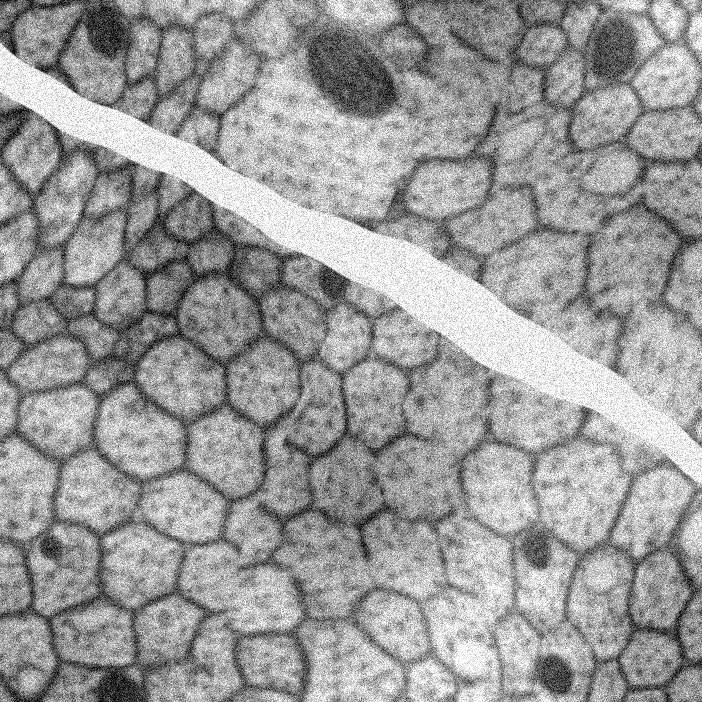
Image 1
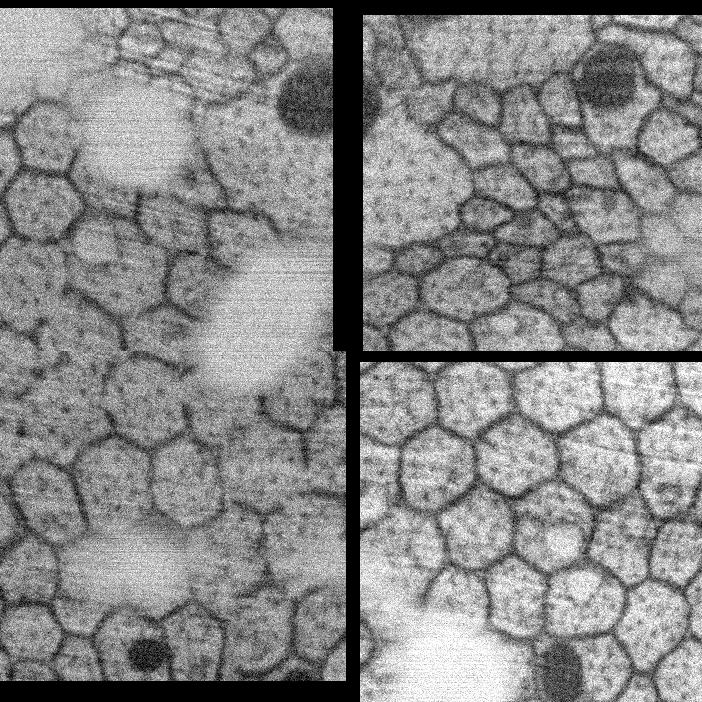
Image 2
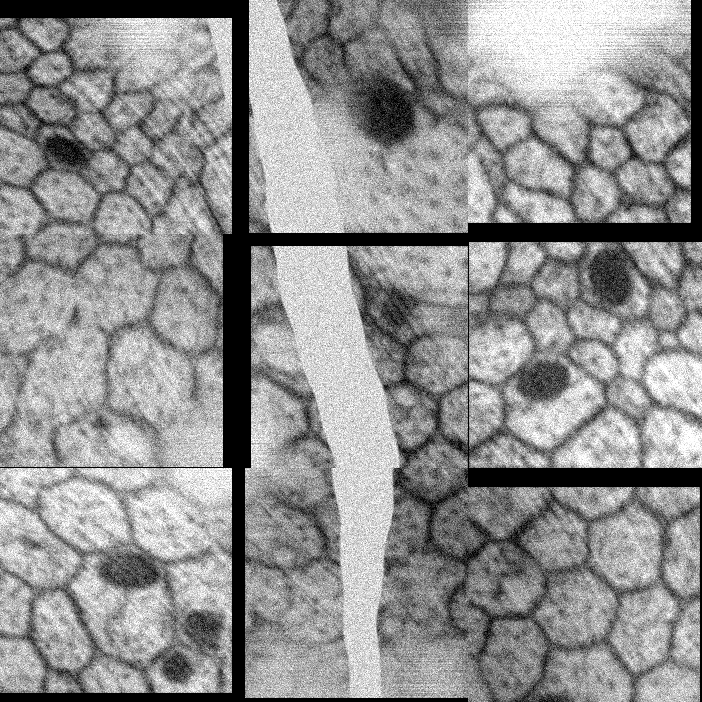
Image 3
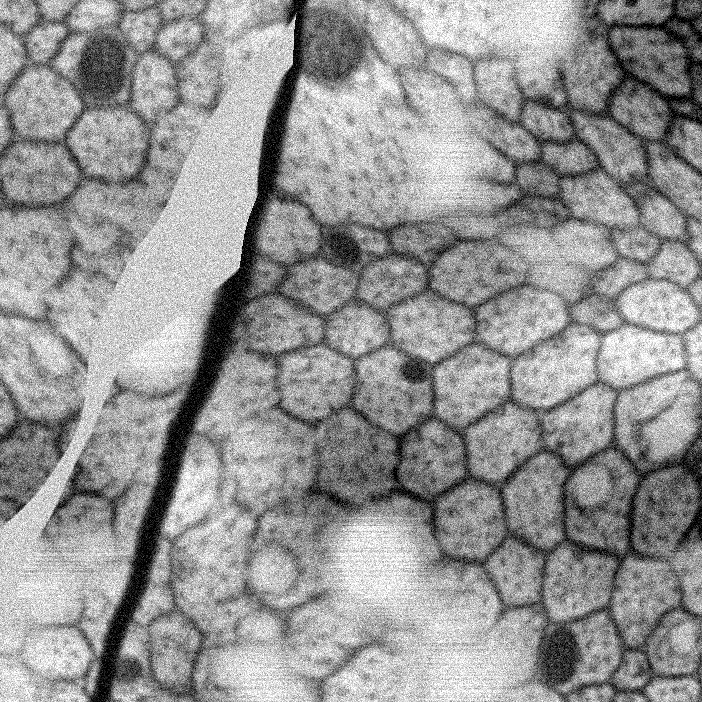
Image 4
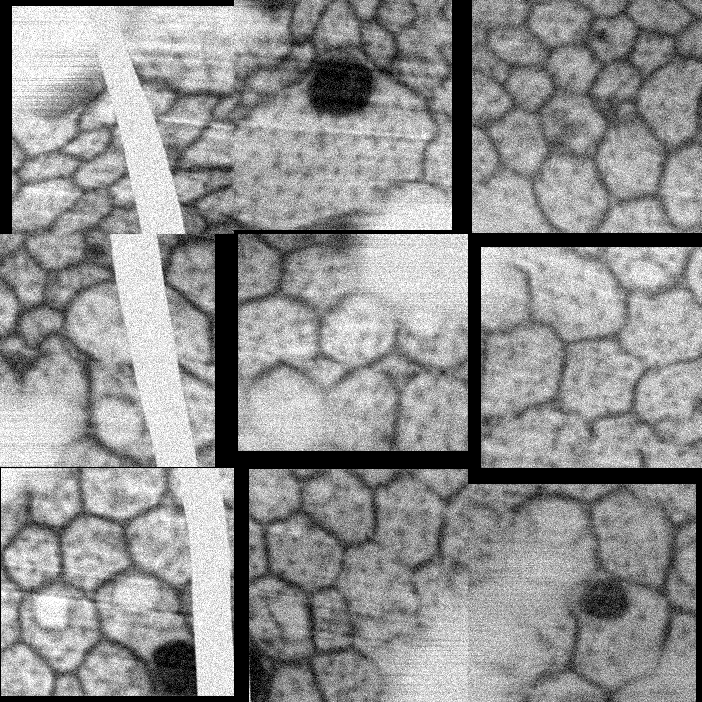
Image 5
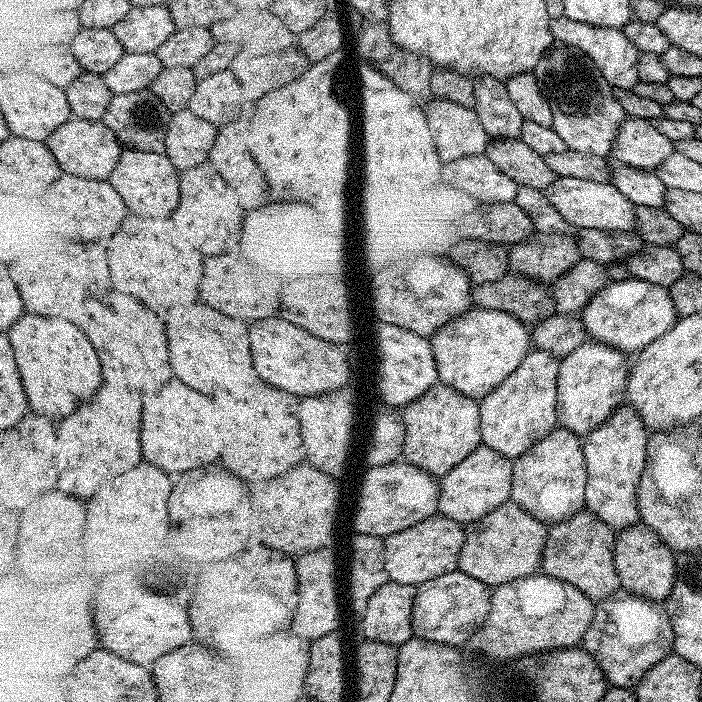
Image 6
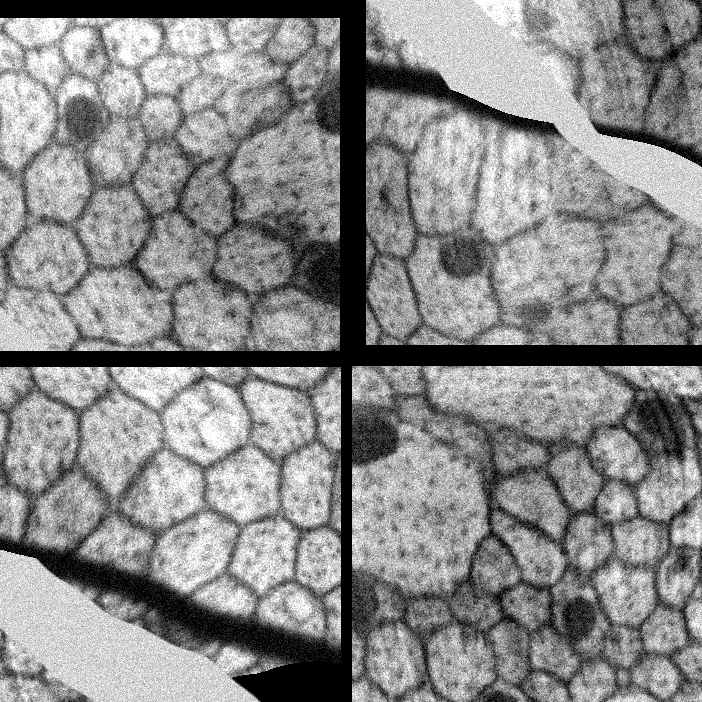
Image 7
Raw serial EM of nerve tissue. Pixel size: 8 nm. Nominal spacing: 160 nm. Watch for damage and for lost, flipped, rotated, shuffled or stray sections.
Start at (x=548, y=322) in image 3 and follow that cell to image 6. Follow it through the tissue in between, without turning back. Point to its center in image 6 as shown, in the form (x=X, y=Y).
(x=486, y=260)

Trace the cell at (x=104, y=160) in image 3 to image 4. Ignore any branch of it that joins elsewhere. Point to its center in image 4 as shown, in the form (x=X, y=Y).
(x=97, y=64)

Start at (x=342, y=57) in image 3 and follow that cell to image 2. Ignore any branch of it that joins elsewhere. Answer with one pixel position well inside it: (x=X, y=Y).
(x=269, y=57)

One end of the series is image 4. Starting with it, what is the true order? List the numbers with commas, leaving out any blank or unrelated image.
4, 1, 2, 6, 5, 7, 3

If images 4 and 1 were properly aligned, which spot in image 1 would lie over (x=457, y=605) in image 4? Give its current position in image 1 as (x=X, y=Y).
(x=259, y=591)

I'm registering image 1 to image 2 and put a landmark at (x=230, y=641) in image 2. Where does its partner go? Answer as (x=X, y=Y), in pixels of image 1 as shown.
(x=487, y=657)

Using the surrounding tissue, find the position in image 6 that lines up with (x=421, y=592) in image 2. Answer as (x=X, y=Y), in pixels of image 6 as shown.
(x=361, y=595)

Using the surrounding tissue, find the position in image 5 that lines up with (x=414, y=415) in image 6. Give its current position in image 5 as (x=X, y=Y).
(x=313, y=382)

